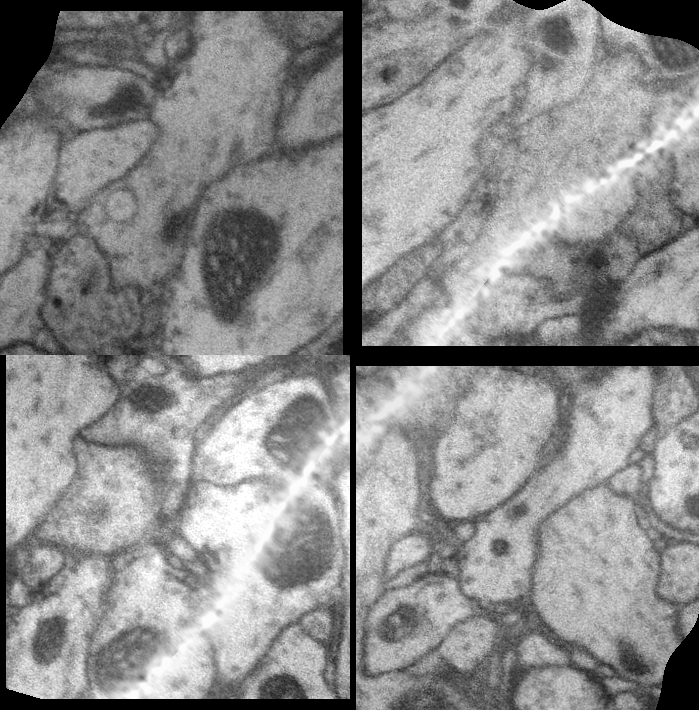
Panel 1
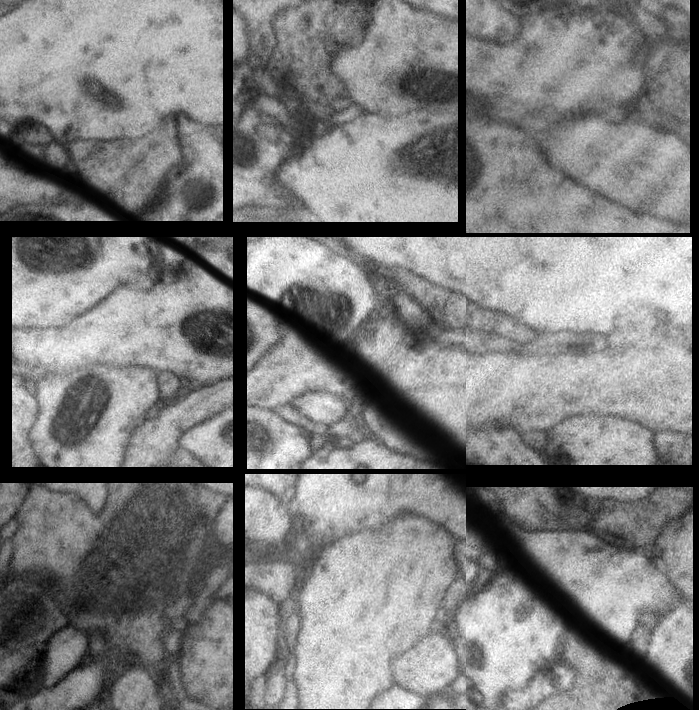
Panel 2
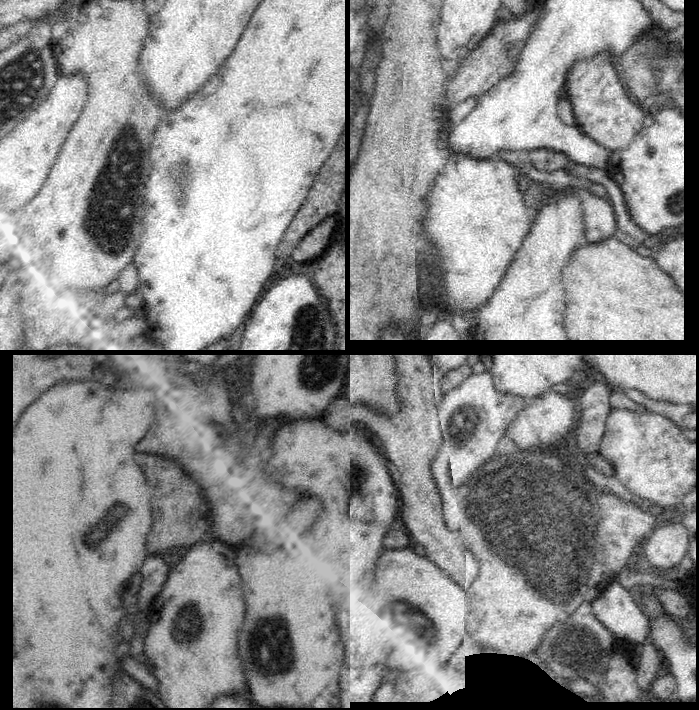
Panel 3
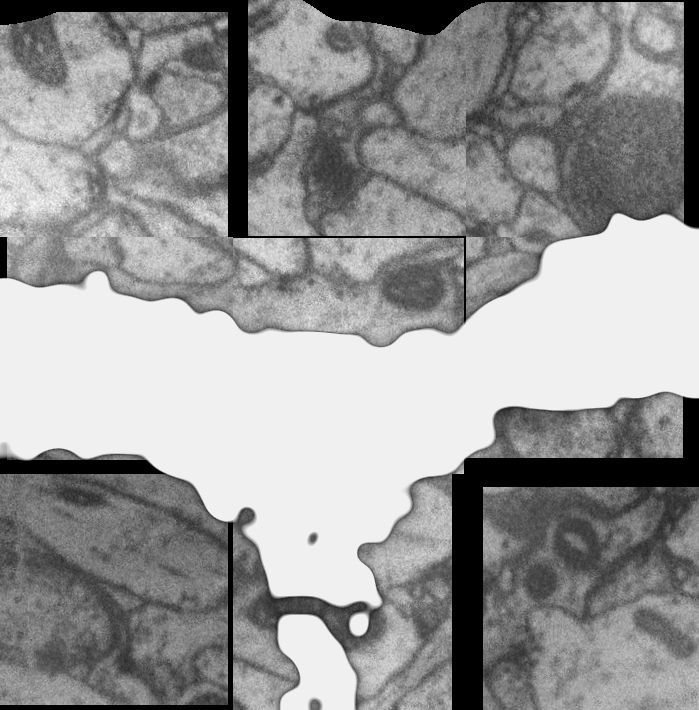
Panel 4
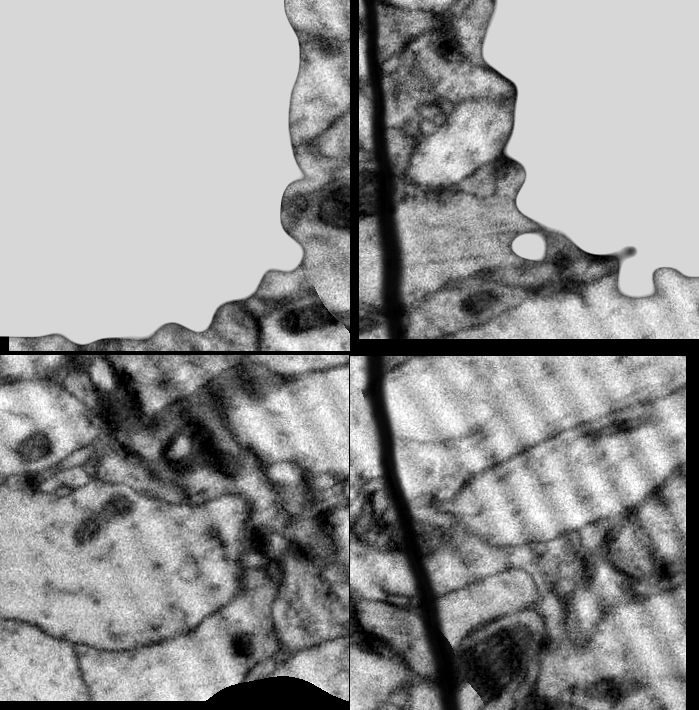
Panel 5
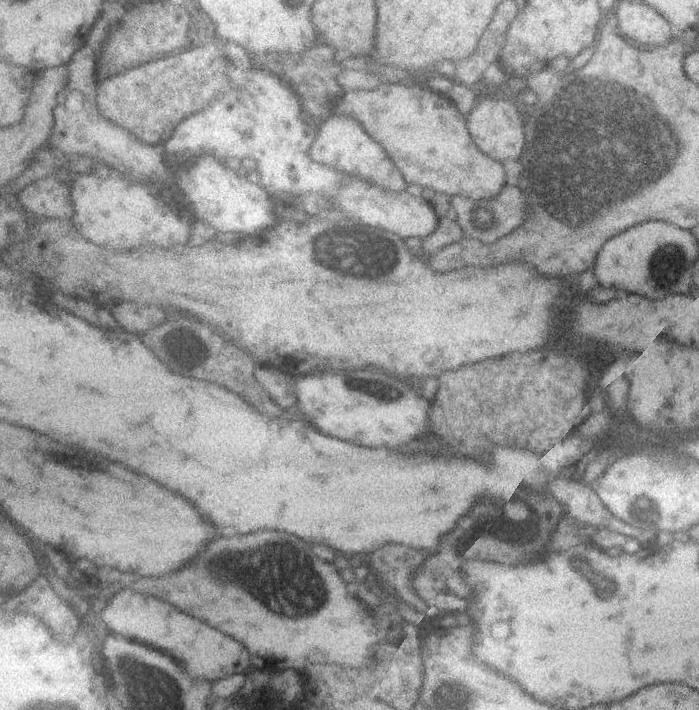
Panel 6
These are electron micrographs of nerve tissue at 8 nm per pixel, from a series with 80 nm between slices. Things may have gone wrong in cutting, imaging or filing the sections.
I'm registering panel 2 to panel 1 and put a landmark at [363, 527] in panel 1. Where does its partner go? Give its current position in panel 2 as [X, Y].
[299, 356]

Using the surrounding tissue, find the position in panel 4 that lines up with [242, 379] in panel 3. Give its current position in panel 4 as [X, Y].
[513, 504]

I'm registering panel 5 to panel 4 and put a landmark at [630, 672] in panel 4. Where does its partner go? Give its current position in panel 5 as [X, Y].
[144, 562]

